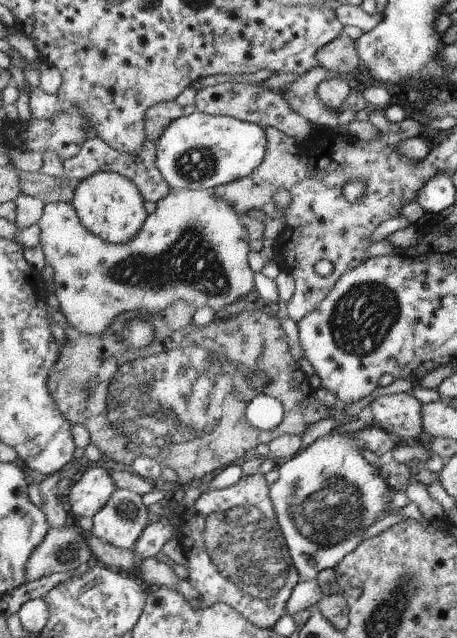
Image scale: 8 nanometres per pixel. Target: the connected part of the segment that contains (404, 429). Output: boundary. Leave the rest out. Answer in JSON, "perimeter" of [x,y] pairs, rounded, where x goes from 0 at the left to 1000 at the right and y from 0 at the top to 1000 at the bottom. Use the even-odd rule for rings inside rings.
{"perimeter":[[[893,616],[827,621],[807,633],[818,652],[816,666],[836,671],[867,691],[895,694],[923,677],[923,632]]]}

